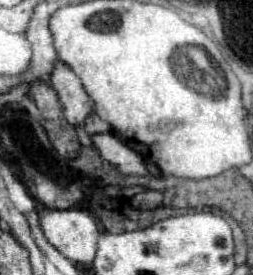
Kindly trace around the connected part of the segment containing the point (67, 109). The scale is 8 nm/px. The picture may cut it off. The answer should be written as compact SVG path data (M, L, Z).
M62 62L54 64L54 70L50 74L50 86L56 90L64 118L72 126L80 126L88 112L92 112L92 102L88 100L88 94L84 92L78 76Z

